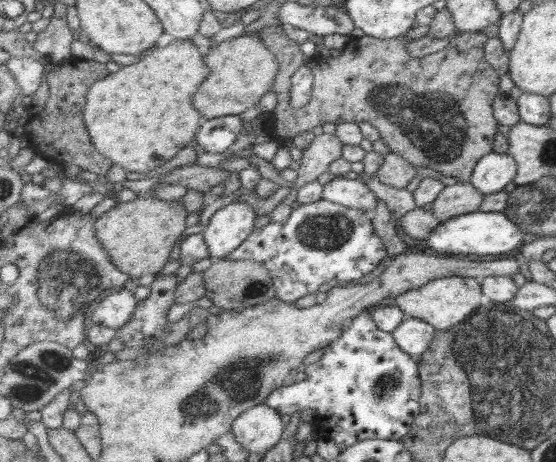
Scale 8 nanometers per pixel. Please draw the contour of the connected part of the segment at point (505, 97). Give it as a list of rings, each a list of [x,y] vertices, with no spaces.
[[[504,75],[501,79],[501,93],[495,99],[495,113],[501,125],[515,126],[523,121],[519,99],[525,91],[516,85],[511,75]]]

